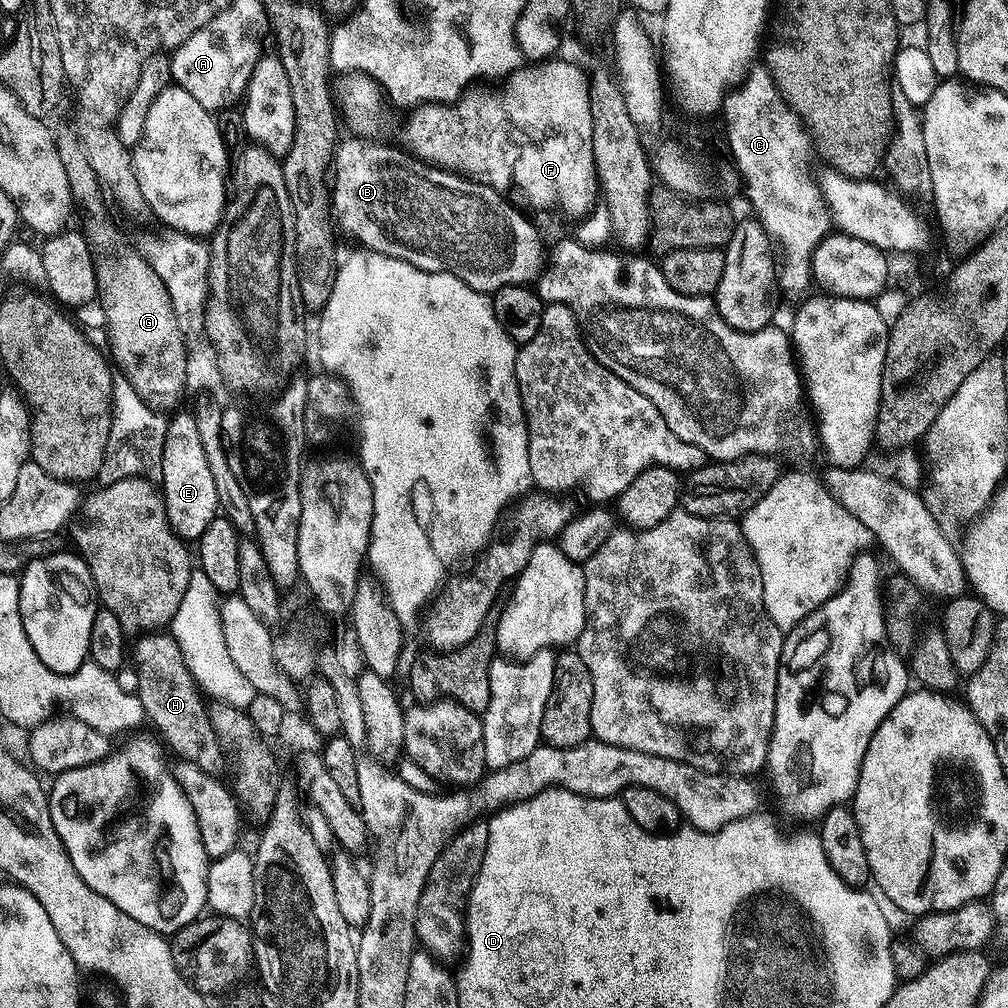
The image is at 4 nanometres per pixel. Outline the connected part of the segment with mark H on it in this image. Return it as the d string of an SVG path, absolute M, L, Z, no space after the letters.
M144 634L137 640L140 641L136 644L136 685L134 685L134 691L142 702L142 710L147 723L156 726L157 730L160 731L158 734L163 743L171 751L173 748L180 755L179 759L183 763L198 766L198 770L211 776L223 777L226 772L226 753L224 747L220 745L220 740L214 734L214 726L210 726L208 704L202 695L201 688L196 685L196 679L192 677L186 666L178 642L170 634Z

